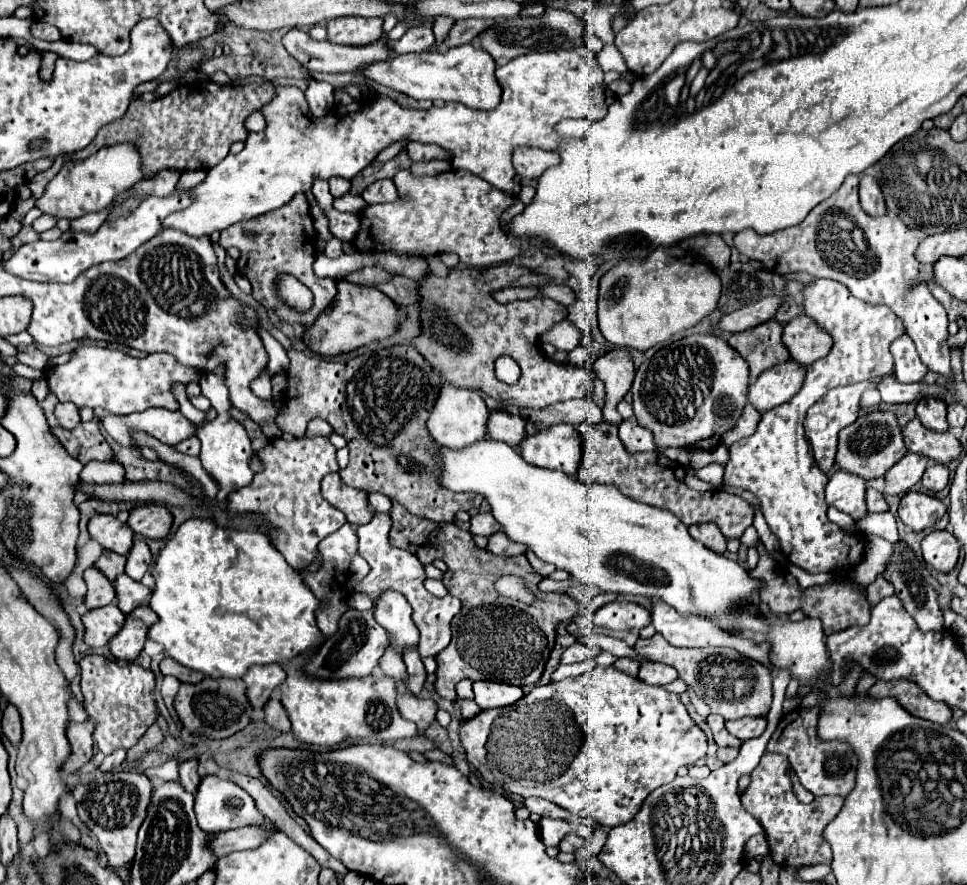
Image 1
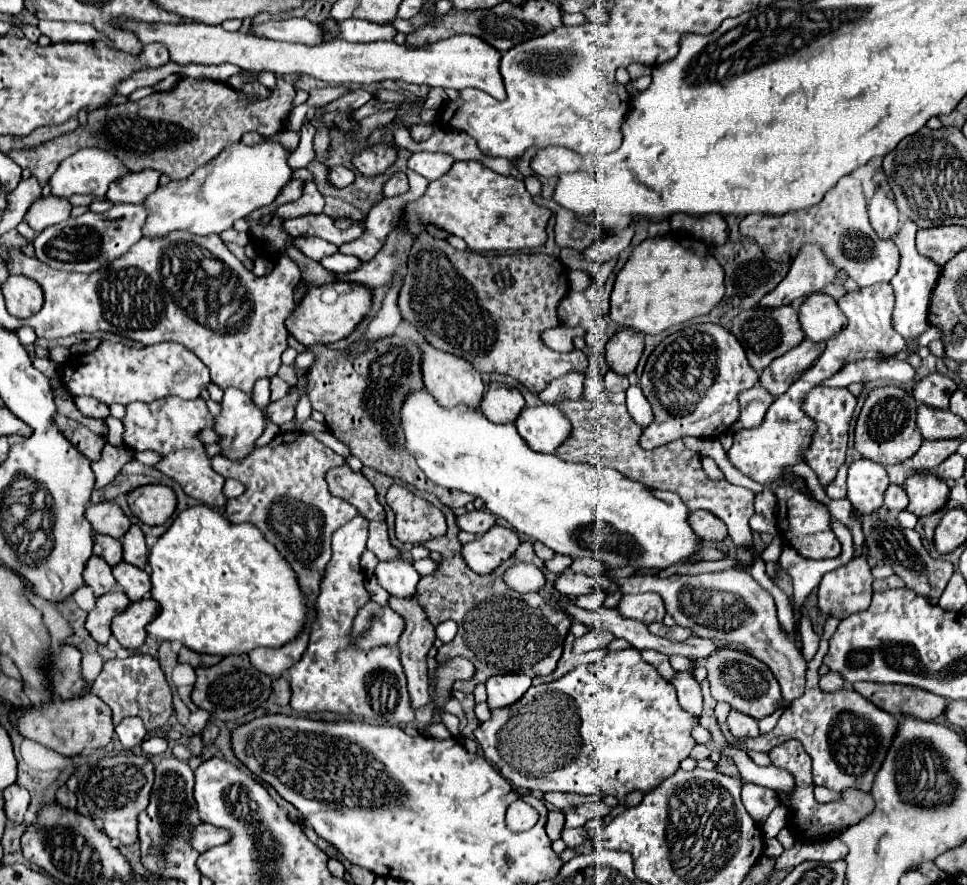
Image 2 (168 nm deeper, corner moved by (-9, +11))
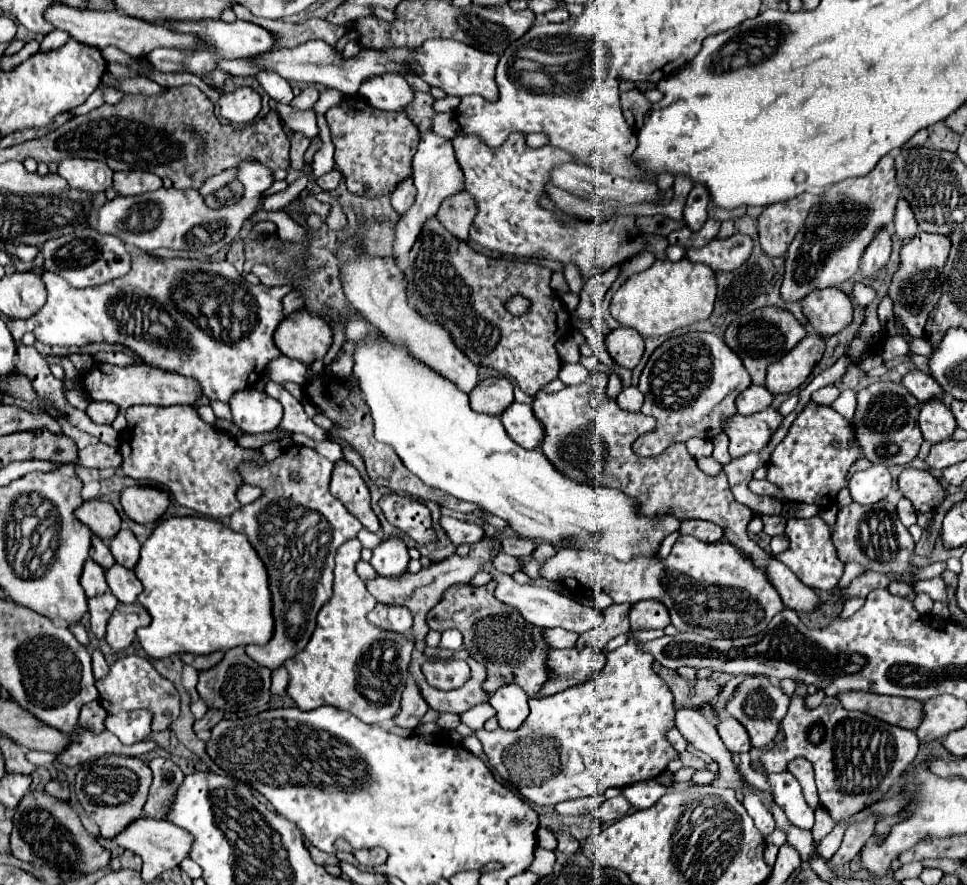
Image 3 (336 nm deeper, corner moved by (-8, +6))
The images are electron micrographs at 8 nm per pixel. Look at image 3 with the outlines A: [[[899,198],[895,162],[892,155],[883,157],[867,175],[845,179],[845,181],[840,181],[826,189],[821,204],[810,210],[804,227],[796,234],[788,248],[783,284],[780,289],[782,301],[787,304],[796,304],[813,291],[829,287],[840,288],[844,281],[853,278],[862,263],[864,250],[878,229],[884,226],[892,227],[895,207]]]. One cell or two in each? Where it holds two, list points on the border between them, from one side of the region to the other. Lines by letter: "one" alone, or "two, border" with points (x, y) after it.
A: one

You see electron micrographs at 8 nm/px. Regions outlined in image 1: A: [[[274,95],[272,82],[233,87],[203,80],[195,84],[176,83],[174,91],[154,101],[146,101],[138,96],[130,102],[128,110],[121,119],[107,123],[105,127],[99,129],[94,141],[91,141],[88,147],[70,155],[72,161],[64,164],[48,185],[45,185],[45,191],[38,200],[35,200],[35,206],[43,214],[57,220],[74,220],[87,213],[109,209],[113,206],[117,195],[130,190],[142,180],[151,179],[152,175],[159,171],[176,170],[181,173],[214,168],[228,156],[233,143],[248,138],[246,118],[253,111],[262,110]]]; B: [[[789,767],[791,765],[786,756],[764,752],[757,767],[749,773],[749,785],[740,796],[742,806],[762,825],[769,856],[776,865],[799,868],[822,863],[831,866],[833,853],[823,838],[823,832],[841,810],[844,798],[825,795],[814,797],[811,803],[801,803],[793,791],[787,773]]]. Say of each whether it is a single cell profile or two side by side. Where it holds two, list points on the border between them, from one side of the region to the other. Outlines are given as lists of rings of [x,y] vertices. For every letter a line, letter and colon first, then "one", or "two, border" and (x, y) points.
A: two, border (72, 161), (85, 158), (102, 145), (129, 141), (138, 151), (142, 171), (151, 175)
B: one

